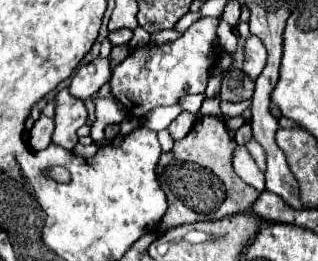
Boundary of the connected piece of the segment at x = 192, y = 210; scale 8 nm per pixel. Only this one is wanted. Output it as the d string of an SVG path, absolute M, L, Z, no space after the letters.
M200 116L188 136L176 140L170 152L162 152L156 176L168 200L168 210L162 216L166 228L234 216L256 202L260 192L236 176L232 168L234 150L236 142L228 132L226 122L218 116Z

